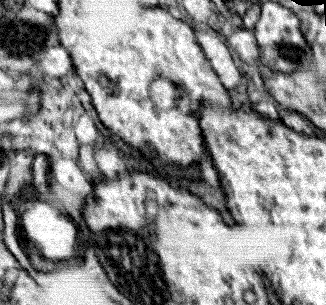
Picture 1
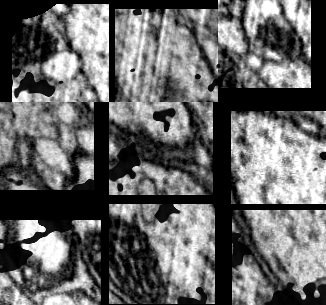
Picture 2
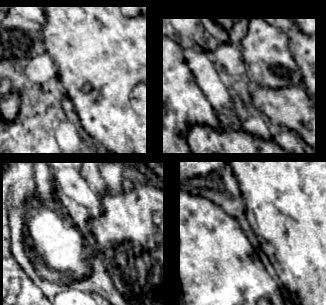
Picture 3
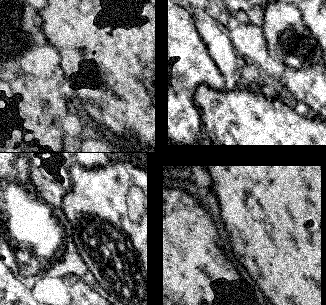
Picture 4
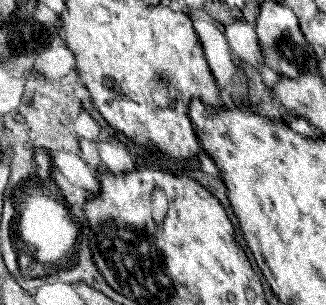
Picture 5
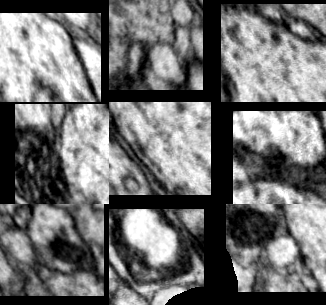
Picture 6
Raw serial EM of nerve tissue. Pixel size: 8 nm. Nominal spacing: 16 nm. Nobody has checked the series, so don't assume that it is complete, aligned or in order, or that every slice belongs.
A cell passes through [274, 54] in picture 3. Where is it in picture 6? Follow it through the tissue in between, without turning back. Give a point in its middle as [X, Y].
[58, 246]

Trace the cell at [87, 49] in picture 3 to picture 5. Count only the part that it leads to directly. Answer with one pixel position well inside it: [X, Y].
[124, 55]

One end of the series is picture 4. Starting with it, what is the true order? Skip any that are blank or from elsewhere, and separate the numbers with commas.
4, 2, 5, 6, 1, 3

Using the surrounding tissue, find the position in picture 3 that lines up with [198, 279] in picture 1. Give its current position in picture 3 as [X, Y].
[210, 286]

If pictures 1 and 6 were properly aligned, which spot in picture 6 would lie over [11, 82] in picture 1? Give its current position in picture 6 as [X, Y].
[240, 269]

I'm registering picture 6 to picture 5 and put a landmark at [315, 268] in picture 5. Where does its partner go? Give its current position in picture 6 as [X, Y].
[201, 160]

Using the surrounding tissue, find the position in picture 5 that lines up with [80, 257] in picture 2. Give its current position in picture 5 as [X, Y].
[85, 244]

